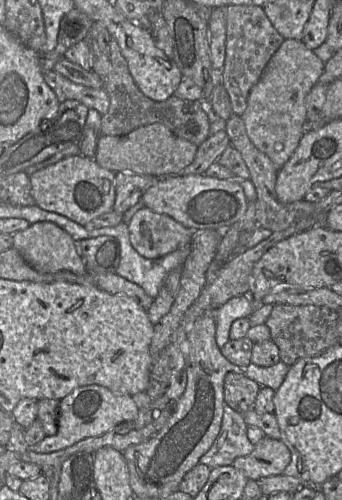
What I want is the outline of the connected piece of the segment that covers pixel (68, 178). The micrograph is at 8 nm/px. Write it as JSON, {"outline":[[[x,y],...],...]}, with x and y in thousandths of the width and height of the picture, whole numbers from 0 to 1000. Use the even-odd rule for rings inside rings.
{"outline":[[[237,308],[199,312],[85,352],[88,384],[102,410],[251,450],[330,416],[336,400],[336,346],[292,334],[275,316]]]}

